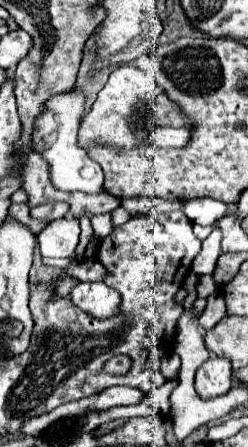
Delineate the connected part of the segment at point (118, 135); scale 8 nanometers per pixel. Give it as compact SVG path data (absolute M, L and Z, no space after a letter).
M122 64L110 72L106 86L98 92L96 102L82 120L78 138L82 148L88 148L92 142L102 142L118 148L132 148L140 144L180 148L188 142L190 132L190 120L184 118L180 108L166 98L156 80L146 76L138 66Z

